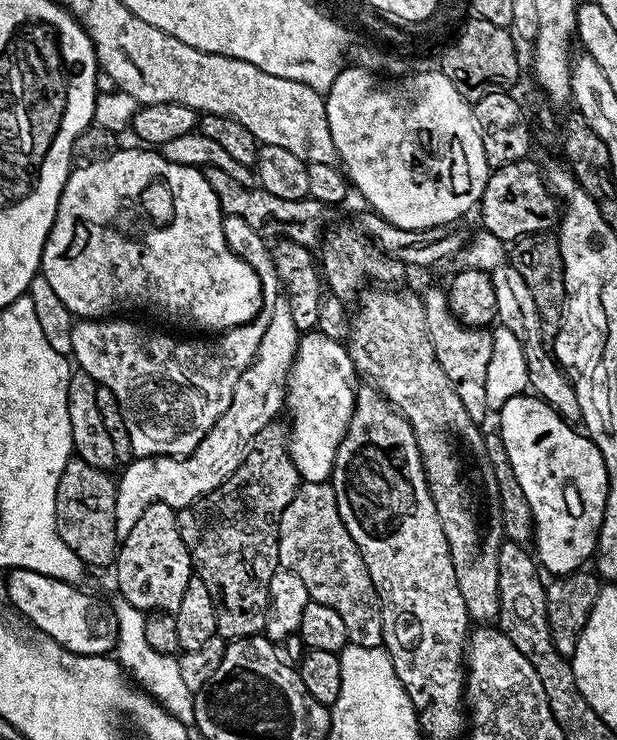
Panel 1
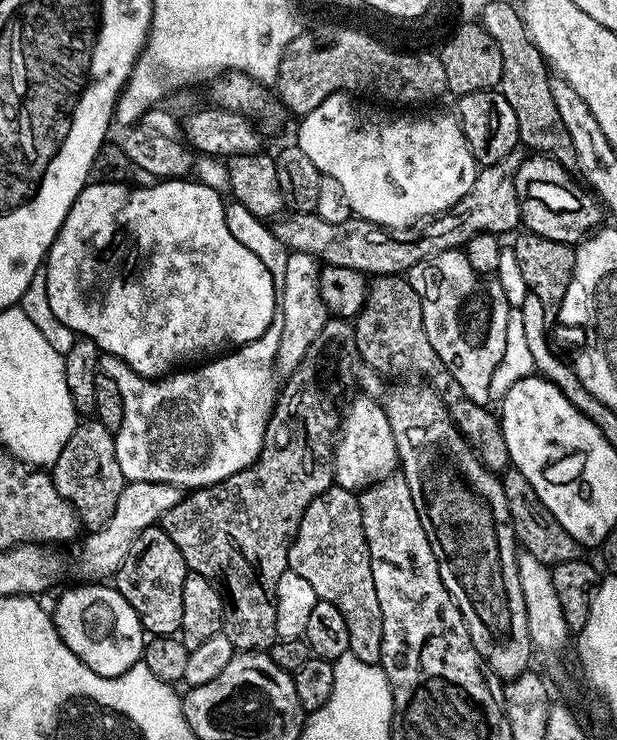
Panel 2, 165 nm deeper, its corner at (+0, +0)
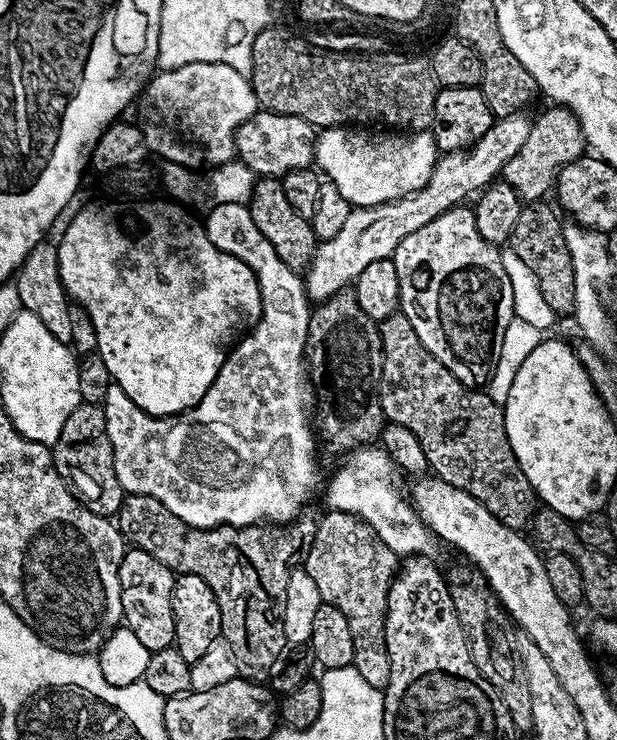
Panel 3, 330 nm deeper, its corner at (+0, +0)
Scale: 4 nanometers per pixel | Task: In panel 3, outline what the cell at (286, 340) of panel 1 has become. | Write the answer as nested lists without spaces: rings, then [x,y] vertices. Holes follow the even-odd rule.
[[[524,114],[497,119],[490,131],[482,134],[482,138],[471,148],[441,155],[426,186],[422,186],[417,192],[373,208],[353,207],[342,230],[338,230],[334,238],[319,241],[316,245],[316,253],[312,255],[303,277],[309,301],[329,300],[334,294],[345,291],[355,282],[358,274],[362,274],[362,270],[370,266],[370,262],[392,257],[406,234],[422,230],[426,222],[434,222],[434,218],[438,218],[443,212],[463,205],[467,196],[475,197],[487,188],[503,173],[506,162],[510,162],[510,158],[518,154],[518,149],[522,142],[526,142],[526,134],[530,134],[531,129],[532,120],[524,117]]]

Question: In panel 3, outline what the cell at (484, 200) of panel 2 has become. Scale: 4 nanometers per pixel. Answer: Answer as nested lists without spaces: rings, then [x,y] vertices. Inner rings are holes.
[[[548,106],[548,109],[532,120],[530,134],[518,149],[518,154],[506,162],[502,173],[503,183],[508,184],[520,195],[521,201],[540,202],[553,191],[558,174],[579,156],[585,155],[586,145],[580,123],[573,112],[563,106]]]

